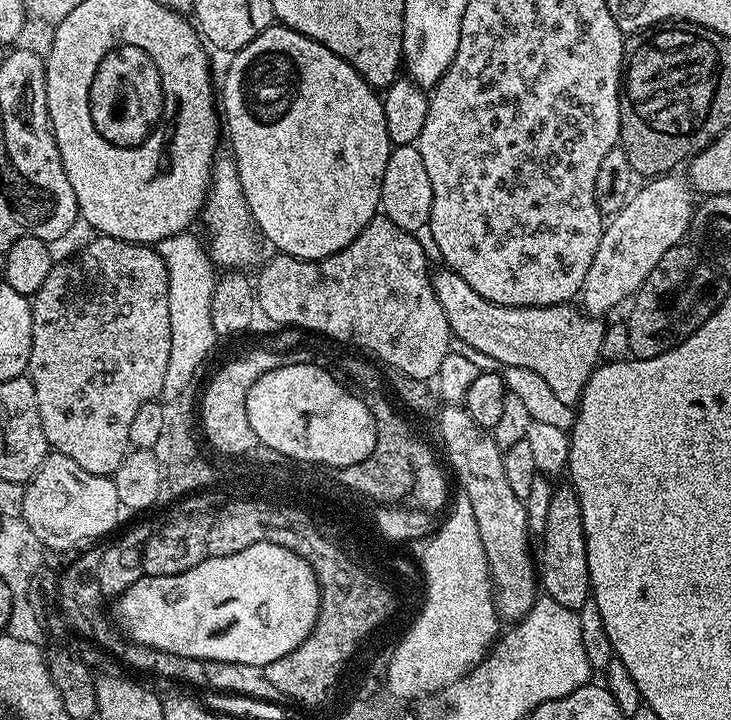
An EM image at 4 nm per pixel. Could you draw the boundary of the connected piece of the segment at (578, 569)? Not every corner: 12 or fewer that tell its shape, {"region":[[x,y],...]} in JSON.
{"region":[[550,498],[538,548],[543,595],[573,610],[590,599],[582,506]]}

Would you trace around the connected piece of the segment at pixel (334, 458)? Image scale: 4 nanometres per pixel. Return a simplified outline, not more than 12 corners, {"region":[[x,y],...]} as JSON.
{"region":[[315,362],[246,394],[257,441],[326,468],[360,464],[376,423]]}

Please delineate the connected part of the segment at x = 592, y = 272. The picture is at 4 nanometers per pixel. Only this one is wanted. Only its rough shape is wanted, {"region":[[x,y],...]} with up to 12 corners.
{"region":[[649,179],[605,223],[582,289],[600,318],[687,237],[698,196]]}

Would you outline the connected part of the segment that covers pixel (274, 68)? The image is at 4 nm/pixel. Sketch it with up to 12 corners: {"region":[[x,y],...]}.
{"region":[[267,28],[222,116],[277,253],[325,260],[378,215],[381,93]]}

